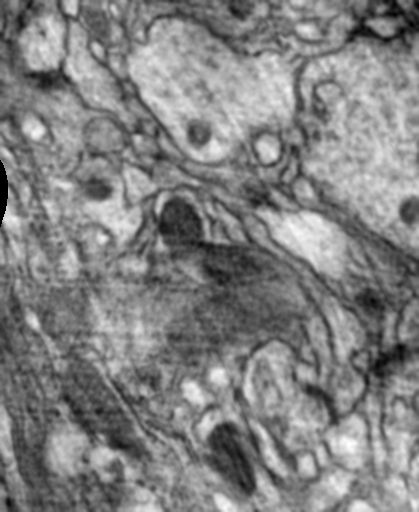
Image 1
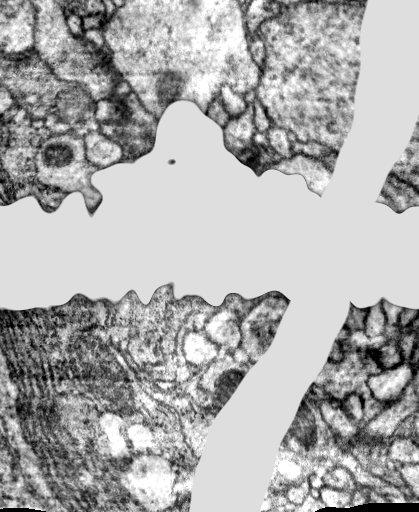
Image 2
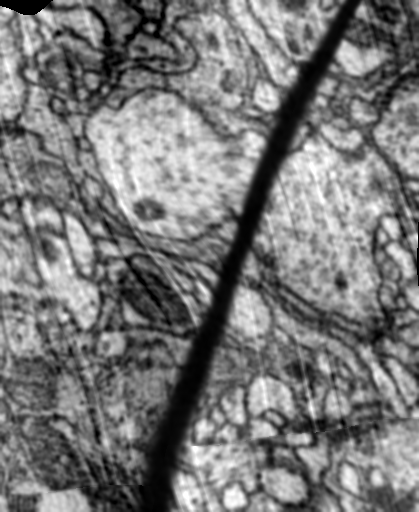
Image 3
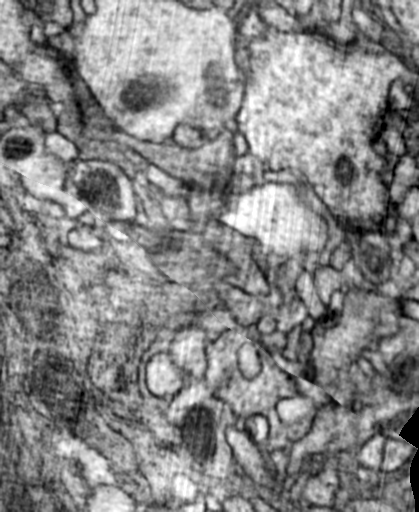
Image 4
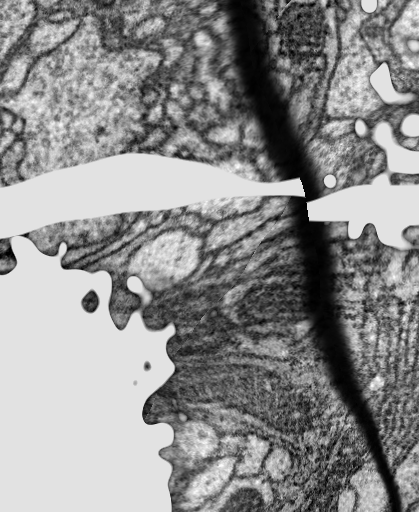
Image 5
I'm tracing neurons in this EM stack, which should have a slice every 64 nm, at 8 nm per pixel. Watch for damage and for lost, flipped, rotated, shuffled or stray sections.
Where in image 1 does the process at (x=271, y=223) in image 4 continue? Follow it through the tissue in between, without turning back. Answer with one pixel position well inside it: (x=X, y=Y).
(x=311, y=236)

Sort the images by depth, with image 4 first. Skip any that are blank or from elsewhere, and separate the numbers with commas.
4, 2, 1, 3, 5

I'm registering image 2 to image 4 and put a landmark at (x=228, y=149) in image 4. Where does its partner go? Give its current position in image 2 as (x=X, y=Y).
(x=254, y=125)

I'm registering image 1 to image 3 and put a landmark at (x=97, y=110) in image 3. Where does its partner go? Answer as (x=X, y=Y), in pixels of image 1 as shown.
(x=126, y=45)

